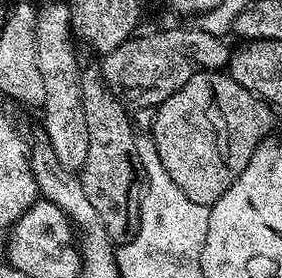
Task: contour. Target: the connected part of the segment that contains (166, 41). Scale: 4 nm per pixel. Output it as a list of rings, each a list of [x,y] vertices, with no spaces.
[[[172,27],[148,35],[136,35],[125,40],[116,49],[107,52],[103,56],[103,63],[100,63],[102,78],[107,87],[113,92],[123,106],[133,109],[140,107],[142,109],[156,109],[160,104],[168,99],[181,85],[194,77],[196,73],[202,71],[223,70],[230,61],[232,54],[226,41],[221,36],[210,34],[201,27],[190,29],[188,27]]]

